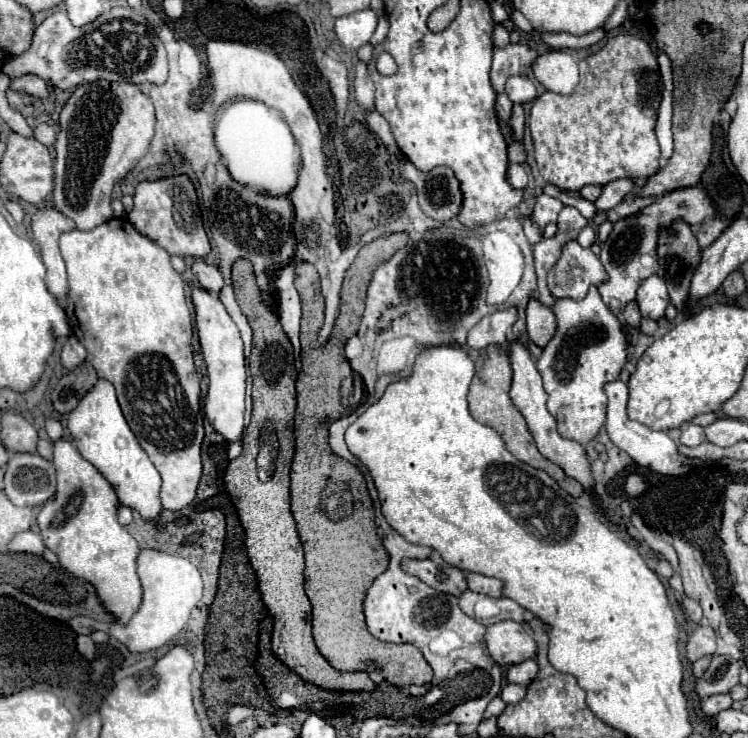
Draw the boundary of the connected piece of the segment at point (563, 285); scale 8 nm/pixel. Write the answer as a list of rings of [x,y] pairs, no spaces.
[[[572,239],[562,245],[560,259],[548,273],[548,287],[556,297],[582,299],[592,285],[602,285],[606,277],[600,257]]]

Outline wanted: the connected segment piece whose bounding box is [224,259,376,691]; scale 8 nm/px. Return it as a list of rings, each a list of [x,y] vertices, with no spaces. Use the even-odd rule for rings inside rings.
[[[238,259],[232,265],[232,285],[242,313],[248,317],[254,337],[250,353],[252,375],[252,421],[242,439],[242,453],[228,463],[224,473],[226,491],[238,511],[246,533],[246,553],[258,577],[258,591],[268,613],[274,617],[272,653],[304,681],[330,691],[372,691],[376,685],[368,673],[336,671],[316,649],[310,629],[310,601],[304,593],[304,551],[290,513],[290,463],[294,457],[294,411],[296,411],[296,377],[292,345],[276,317],[264,305],[256,285],[252,263]],[[258,461],[266,461],[270,475],[258,473]]]

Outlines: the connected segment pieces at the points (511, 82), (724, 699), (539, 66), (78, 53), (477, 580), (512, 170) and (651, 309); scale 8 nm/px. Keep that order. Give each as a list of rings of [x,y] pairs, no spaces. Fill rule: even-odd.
[[[524,75],[510,77],[506,81],[506,95],[510,97],[512,103],[528,103],[528,101],[532,101],[536,97],[536,87]]]
[[[712,695],[712,697],[706,697],[702,701],[702,711],[710,717],[714,717],[716,713],[720,713],[722,709],[730,709],[732,705],[732,699],[730,695]]]
[[[564,51],[540,55],[532,65],[532,73],[548,91],[560,95],[572,95],[578,85],[578,61]]]
[[[112,7],[84,27],[74,27],[64,11],[54,11],[34,31],[30,49],[20,57],[10,59],[4,67],[4,73],[12,79],[18,75],[32,73],[42,77],[44,81],[50,81],[58,89],[78,87],[96,79],[120,83],[130,81],[136,85],[148,81],[154,85],[162,85],[168,77],[168,61],[166,49],[154,33],[154,27],[132,9]],[[96,33],[104,41],[102,47],[98,47],[98,43],[94,41]]]
[[[466,573],[468,579],[468,589],[474,593],[482,593],[488,597],[502,597],[500,591],[504,587],[504,583],[500,579],[492,579],[492,577],[484,577],[480,573]]]
[[[510,163],[508,165],[508,183],[514,187],[514,189],[524,189],[526,183],[528,183],[528,175],[526,175],[526,169],[518,163]]]
[[[652,275],[648,277],[640,289],[638,289],[638,295],[636,295],[636,301],[638,301],[638,307],[640,307],[640,313],[642,317],[648,317],[648,319],[660,319],[664,317],[664,309],[668,307],[670,303],[670,297],[666,293],[666,285],[664,281],[658,277],[658,275]]]

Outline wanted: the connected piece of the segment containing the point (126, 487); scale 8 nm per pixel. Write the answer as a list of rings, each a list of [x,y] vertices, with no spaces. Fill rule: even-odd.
[[[96,381],[96,385],[80,399],[80,405],[66,415],[66,427],[80,455],[88,459],[114,485],[120,503],[130,509],[136,509],[144,519],[158,519],[162,511],[158,497],[162,485],[160,473],[130,431],[116,401],[114,385],[110,381]]]

